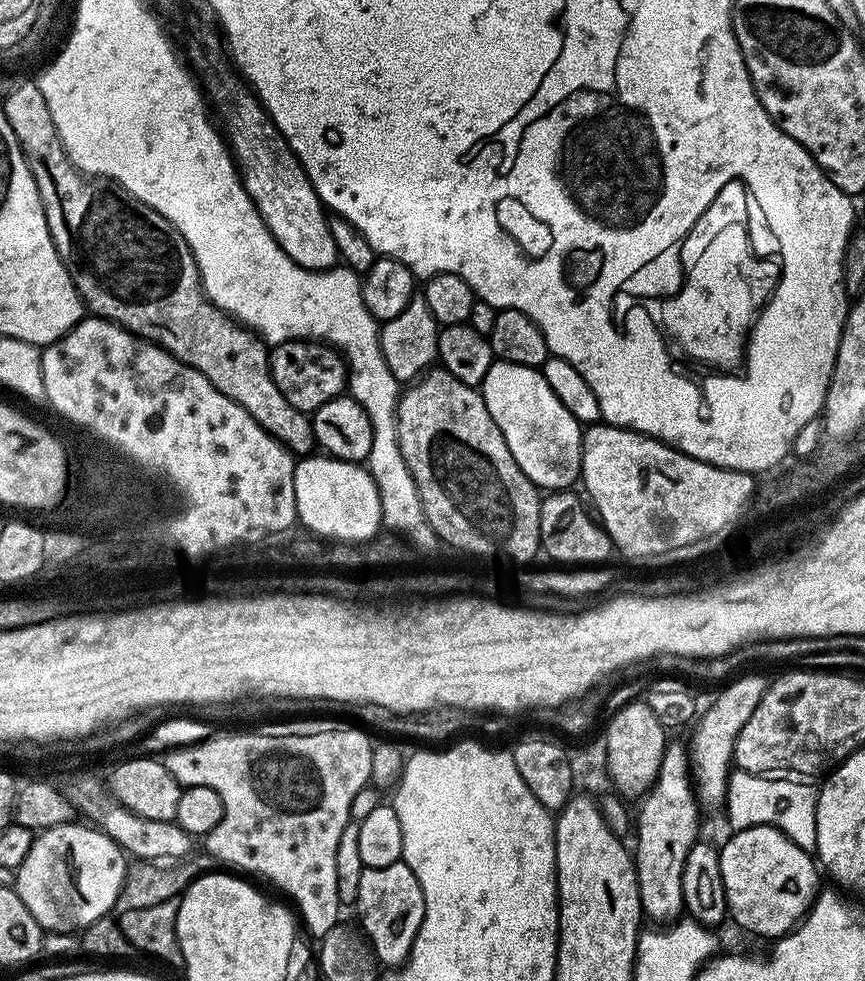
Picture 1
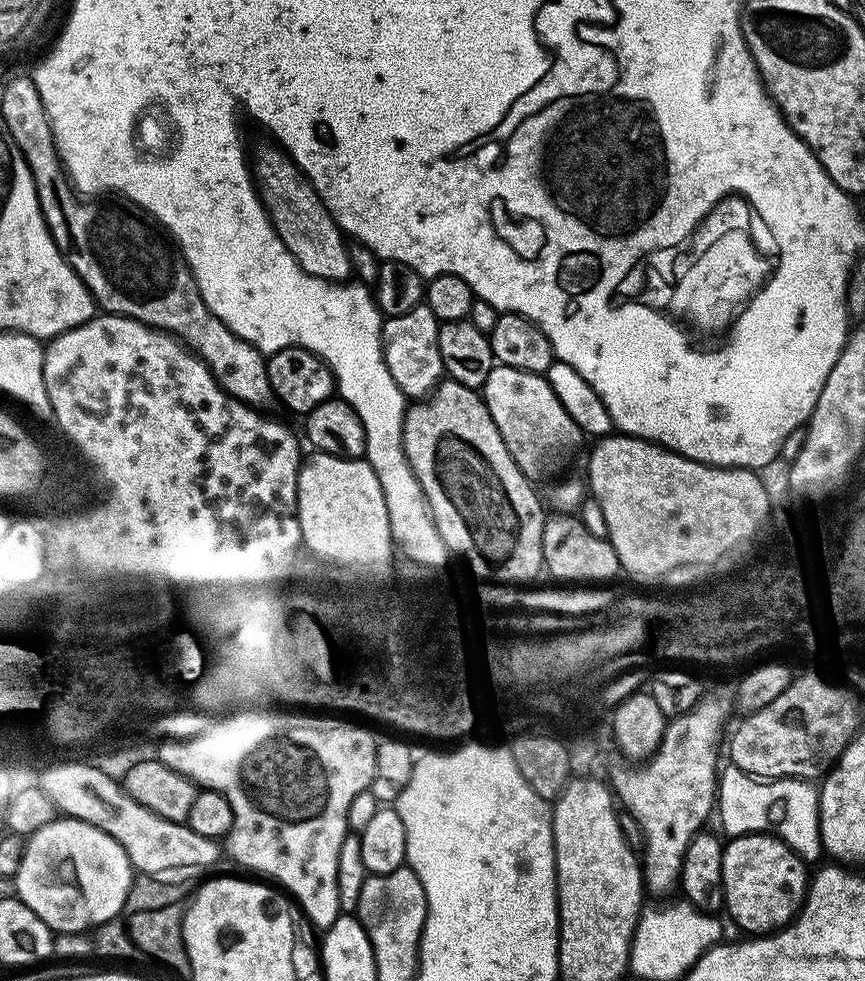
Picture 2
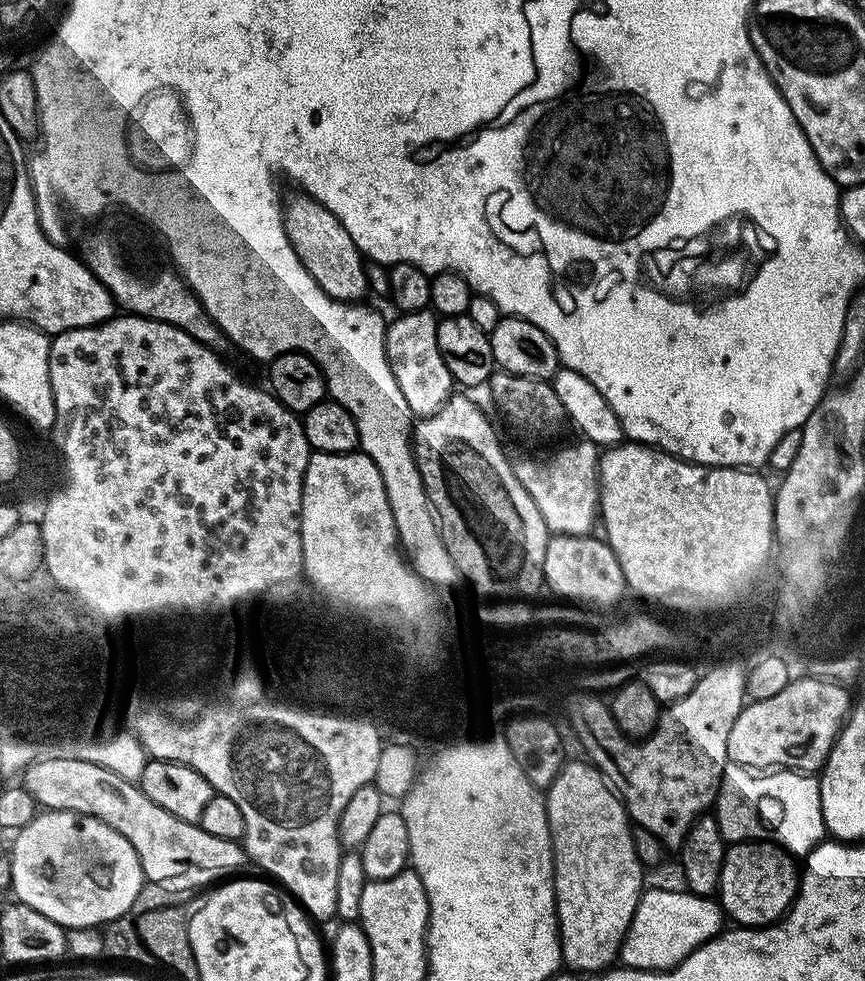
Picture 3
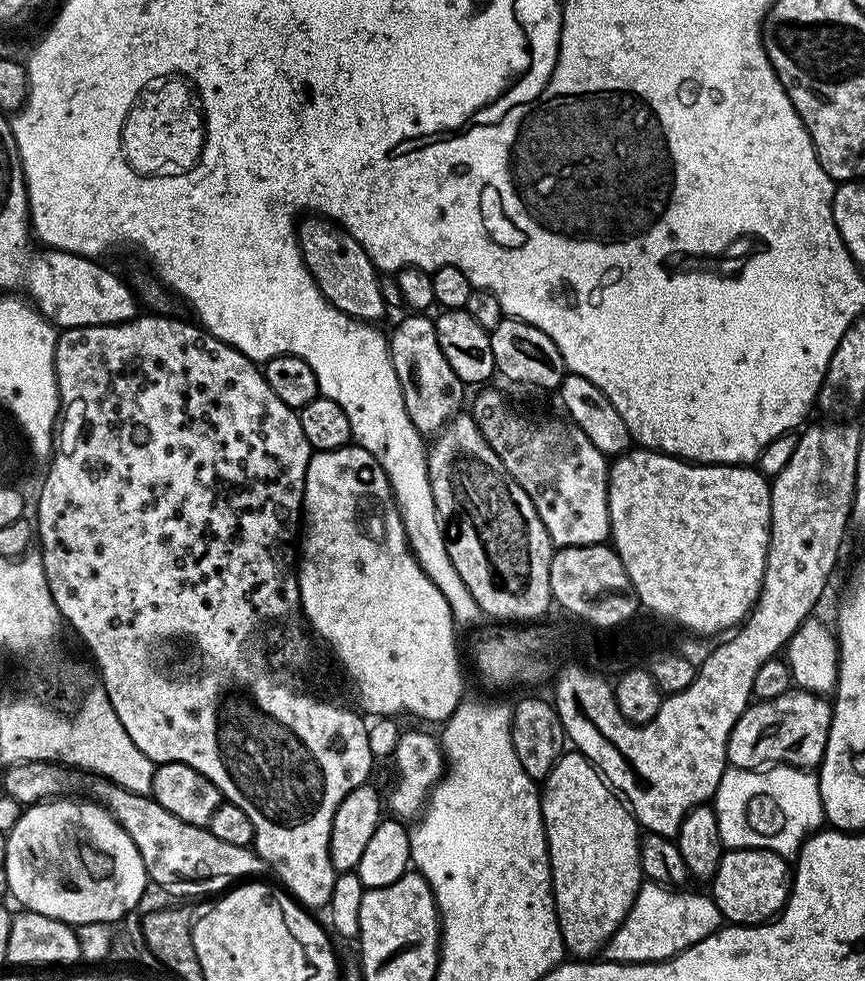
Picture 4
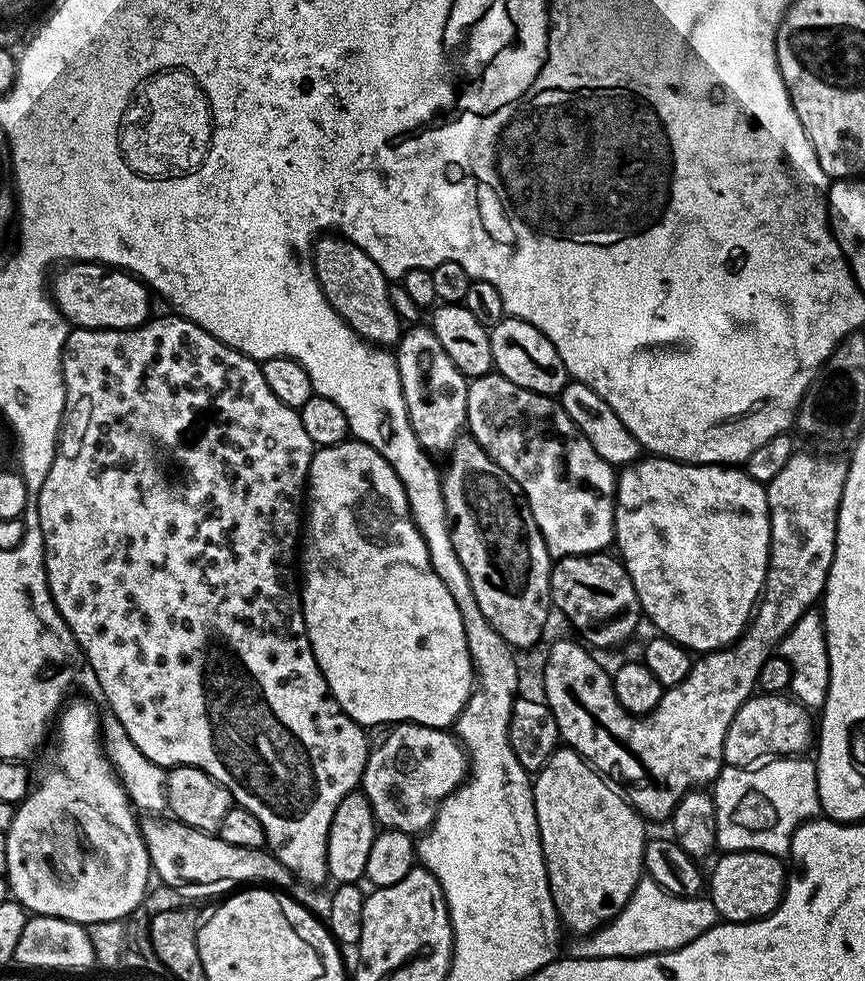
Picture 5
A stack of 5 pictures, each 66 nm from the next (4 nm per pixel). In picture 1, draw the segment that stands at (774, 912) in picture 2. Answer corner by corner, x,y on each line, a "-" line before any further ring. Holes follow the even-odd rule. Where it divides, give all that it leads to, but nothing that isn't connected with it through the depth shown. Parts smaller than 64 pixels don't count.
754,824
751,828
733,831
731,835
732,837
720,848
722,882
731,919
736,919
738,927
745,928
756,936
779,938
788,935
807,916
822,888
820,876
816,873
818,864
813,853
807,852
805,848
795,844
787,834
779,832
769,824

